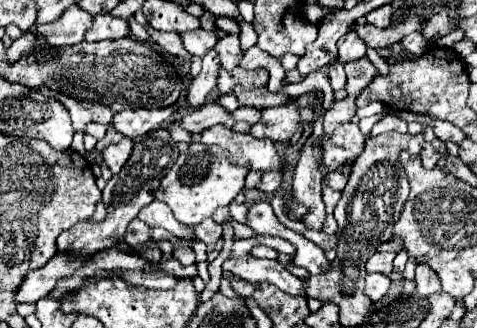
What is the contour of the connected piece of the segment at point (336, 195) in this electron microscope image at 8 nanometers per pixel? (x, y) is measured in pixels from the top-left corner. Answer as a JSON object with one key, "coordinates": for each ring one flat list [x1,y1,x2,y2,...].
{"coordinates":[[323,185,323,201,325,201,326,213,333,214,337,201,341,199,341,191,333,191,331,187]]}

